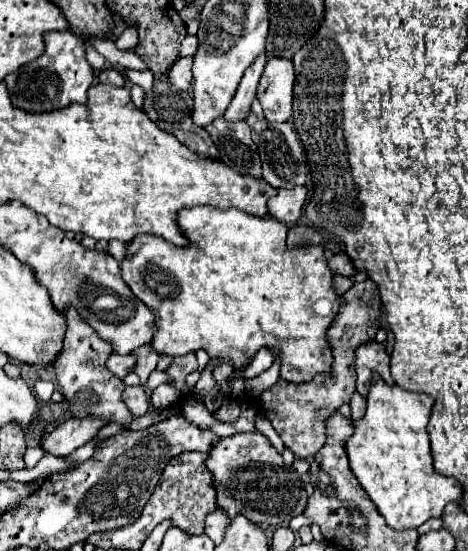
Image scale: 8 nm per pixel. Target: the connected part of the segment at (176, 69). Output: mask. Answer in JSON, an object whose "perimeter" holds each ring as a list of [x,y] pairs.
{"perimeter":[[[185,57],[185,59],[179,59],[171,67],[171,71],[169,71],[169,85],[171,87],[181,89],[181,91],[187,91],[191,87],[191,81],[193,81],[191,63],[193,63],[193,59],[191,57]]]}

